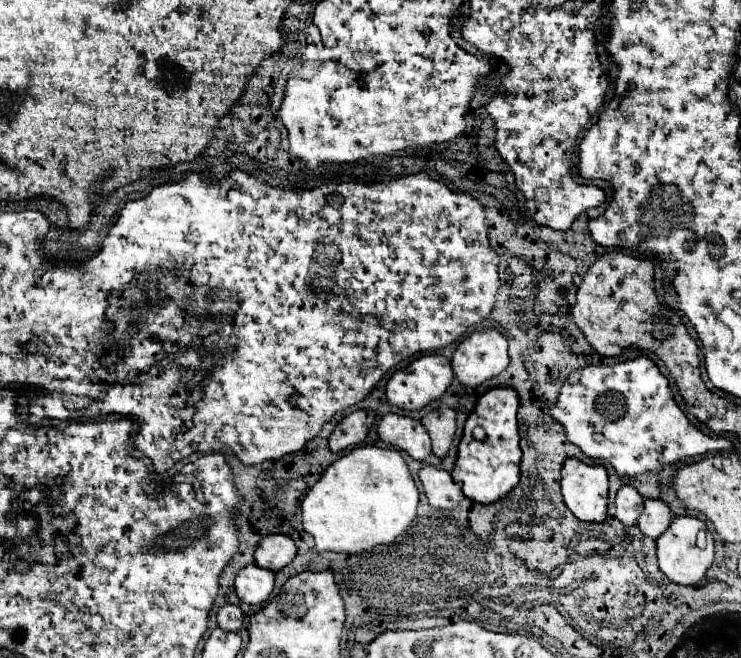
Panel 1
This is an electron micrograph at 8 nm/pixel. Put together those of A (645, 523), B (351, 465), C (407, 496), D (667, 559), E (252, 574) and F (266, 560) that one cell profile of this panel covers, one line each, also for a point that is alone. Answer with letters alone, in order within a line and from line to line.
A
B C
D
E
F

